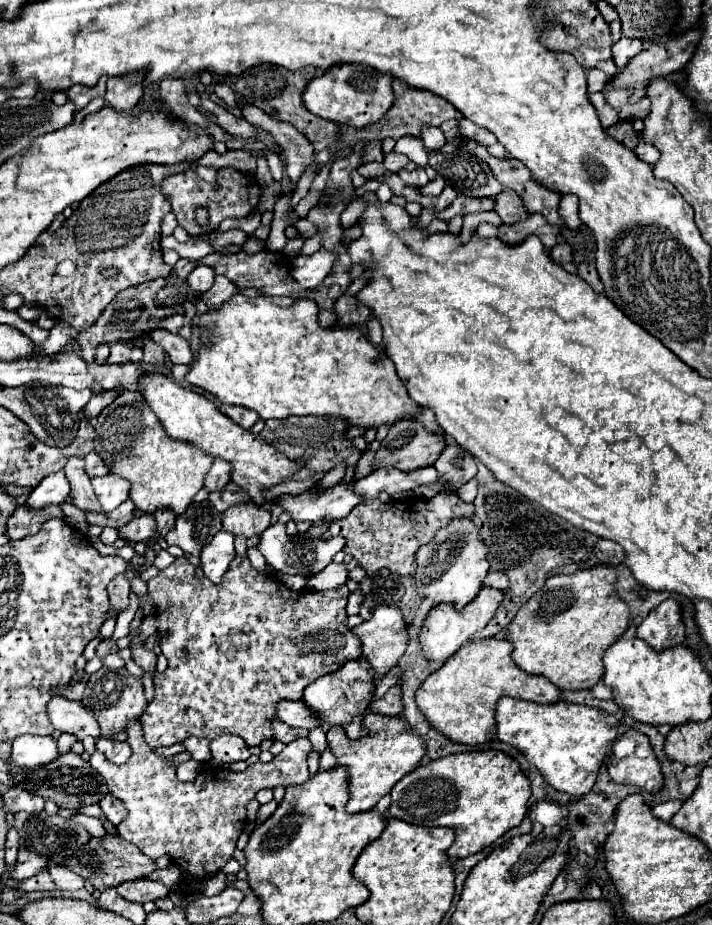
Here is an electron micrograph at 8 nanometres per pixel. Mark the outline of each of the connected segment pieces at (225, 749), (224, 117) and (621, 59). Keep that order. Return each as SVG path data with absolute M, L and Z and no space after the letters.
M220 735L210 741L210 765L220 767L220 765L230 765L234 761L246 761L250 757L248 747L244 745L242 737L236 735Z
M202 97L200 109L206 111L206 113L212 113L212 115L216 117L218 125L220 125L226 133L236 135L236 137L240 137L240 139L254 139L254 127L252 127L246 119L232 115L228 109L224 109L222 105L214 103L210 97Z
M622 37L620 41L616 41L612 45L612 55L614 55L614 63L618 69L624 69L634 55L638 55L642 51L642 43L636 39L626 39Z

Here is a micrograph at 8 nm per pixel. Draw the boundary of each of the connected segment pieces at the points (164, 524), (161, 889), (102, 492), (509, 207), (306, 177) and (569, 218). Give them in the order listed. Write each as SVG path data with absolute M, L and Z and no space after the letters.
M162 509L156 515L156 535L158 537L164 537L172 529L172 523L174 521L176 521L176 517L172 517L172 513L168 513L168 509Z
M148 879L124 881L116 887L116 891L126 901L134 901L134 903L146 903L146 901L154 901L158 897L168 895L168 889L164 885L160 885L156 881L148 881Z
M108 473L104 477L92 479L92 487L102 511L114 511L128 499L128 481L124 481L122 477L112 477Z
M506 189L500 195L496 195L494 211L500 215L502 223L516 223L516 221L524 221L524 217L528 217L528 209L524 207L522 199L512 189Z
M308 169L308 171L298 179L296 189L294 189L294 193L290 195L290 205L292 205L292 207L294 207L300 199L304 199L304 197L308 195L310 185L312 185L312 179L314 179L314 171L316 171L316 169Z
M562 195L558 213L564 219L566 227L570 227L570 229L580 227L580 219L578 219L578 197L576 195Z

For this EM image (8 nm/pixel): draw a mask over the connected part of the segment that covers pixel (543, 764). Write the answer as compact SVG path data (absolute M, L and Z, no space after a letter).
M504 697L496 705L496 735L502 743L508 743L510 747L518 749L526 761L530 761L544 781L554 787L556 791L564 791L572 797L580 797L592 791L592 785L596 781L598 769L602 765L602 759L608 751L608 745L616 739L618 725L614 715L606 715L600 709L588 707L588 705L578 705L578 703L550 703L550 705L540 705L540 703L528 703L528 701L518 701Z

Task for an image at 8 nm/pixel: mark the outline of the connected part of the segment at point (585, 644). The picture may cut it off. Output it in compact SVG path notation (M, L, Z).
M606 565L550 577L506 627L506 641L514 645L514 663L546 677L560 691L592 689L604 673L604 651L628 627L628 607L616 597L614 579L614 569Z

